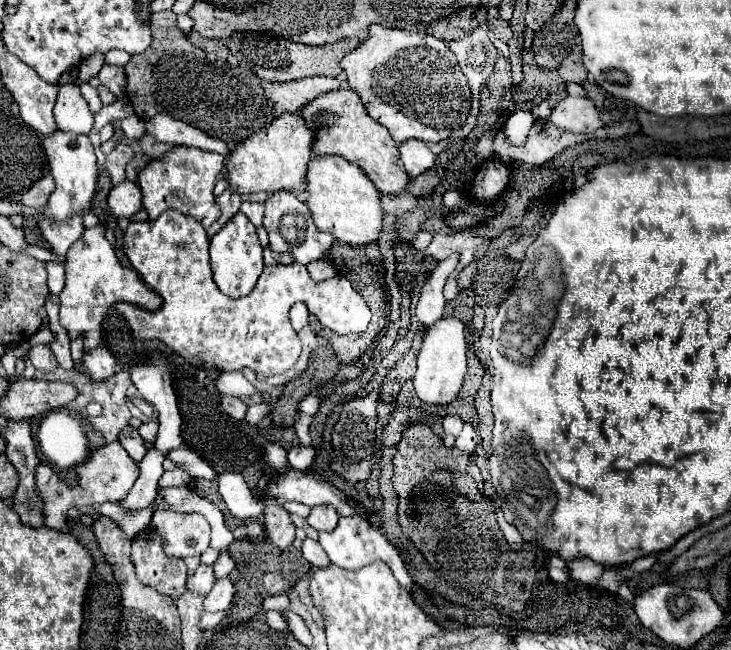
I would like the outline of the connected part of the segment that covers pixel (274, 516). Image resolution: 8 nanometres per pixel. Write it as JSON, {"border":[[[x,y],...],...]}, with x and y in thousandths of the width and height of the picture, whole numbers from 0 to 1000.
{"border":[[[368,777],[360,783],[360,808],[368,829],[382,842],[393,845],[404,832],[404,808],[395,798],[395,789],[382,777]]]}

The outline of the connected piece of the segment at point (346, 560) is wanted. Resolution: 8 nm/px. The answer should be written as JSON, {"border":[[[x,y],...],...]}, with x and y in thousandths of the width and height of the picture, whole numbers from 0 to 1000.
{"border":[[[466,795],[464,808],[456,820],[436,820],[436,835],[445,845],[445,851],[450,854],[453,866],[458,866],[469,875],[494,875],[494,872],[505,869],[508,863],[524,863],[535,872],[546,900],[551,900],[557,909],[565,903],[565,891],[557,882],[557,875],[546,857],[546,848],[527,829],[527,823],[521,823],[516,814],[510,814],[502,802],[497,802],[491,795]]]}

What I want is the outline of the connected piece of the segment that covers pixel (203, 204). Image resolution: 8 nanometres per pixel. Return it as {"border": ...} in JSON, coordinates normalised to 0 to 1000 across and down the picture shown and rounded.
{"border":[[[239,226],[220,245],[207,248],[190,266],[190,288],[196,297],[196,318],[204,328],[204,337],[215,337],[228,322],[242,322],[250,331],[267,334],[278,349],[291,346],[302,325],[291,300],[297,272],[305,263],[305,238],[275,232],[267,226]]]}

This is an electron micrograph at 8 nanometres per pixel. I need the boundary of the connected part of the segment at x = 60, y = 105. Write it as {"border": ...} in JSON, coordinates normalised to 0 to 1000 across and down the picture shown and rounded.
{"border":[[[103,128],[81,131],[73,174],[83,202],[122,205],[127,198],[127,174]]]}

